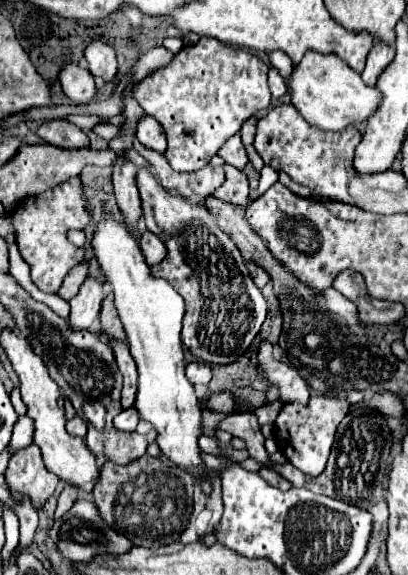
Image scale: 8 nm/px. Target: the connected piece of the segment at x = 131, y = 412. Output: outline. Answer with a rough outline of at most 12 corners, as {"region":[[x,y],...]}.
{"region":[[135,407],[121,411],[113,425],[119,431],[135,431],[139,413]]}

